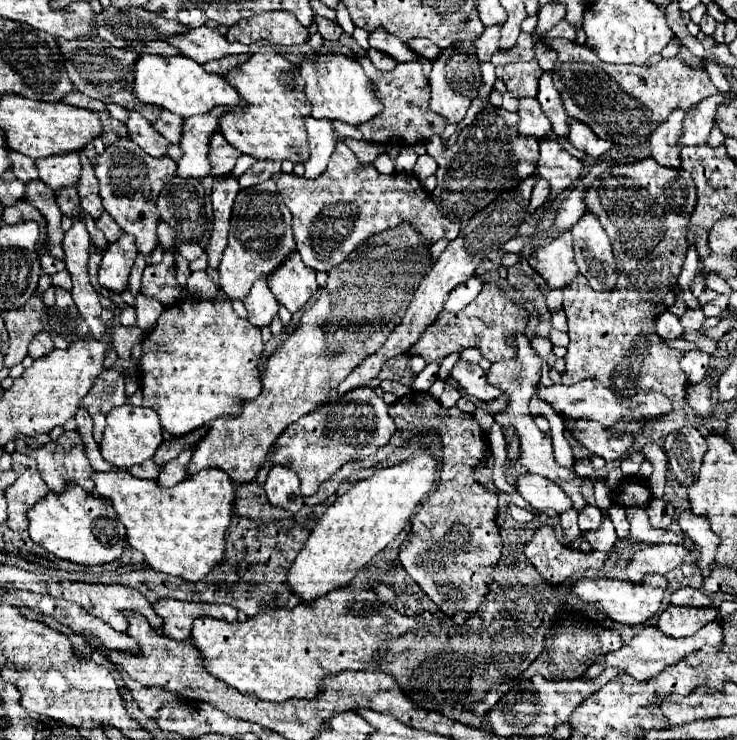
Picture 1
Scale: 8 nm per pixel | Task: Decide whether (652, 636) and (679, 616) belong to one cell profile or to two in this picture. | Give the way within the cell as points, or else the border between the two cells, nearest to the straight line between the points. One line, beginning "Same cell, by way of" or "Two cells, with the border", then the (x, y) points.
Two cells, with the border (657, 626), (668, 637), (684, 638), (695, 635), (696, 631), (699, 631), (704, 625), (719, 618)

